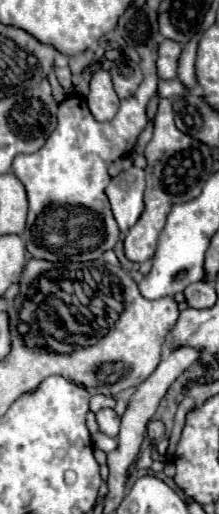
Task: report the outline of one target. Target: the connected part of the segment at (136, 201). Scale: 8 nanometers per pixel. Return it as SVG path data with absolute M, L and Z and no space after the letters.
M132 166L114 176L106 188L106 196L120 232L128 232L144 210L144 170Z

